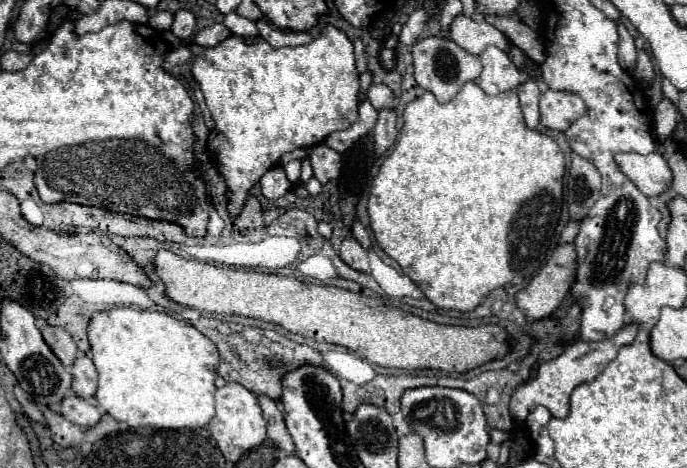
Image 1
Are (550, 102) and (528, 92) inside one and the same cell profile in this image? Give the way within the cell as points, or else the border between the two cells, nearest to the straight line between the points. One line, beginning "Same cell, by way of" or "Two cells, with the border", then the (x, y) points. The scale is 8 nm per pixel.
Two cells, with the border (541, 127), (539, 105), (543, 89)

